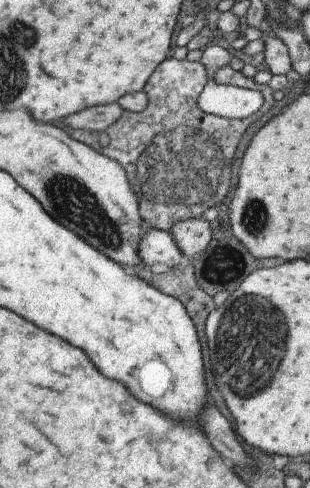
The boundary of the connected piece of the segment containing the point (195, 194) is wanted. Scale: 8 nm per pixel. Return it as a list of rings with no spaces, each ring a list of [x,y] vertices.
[[[168,58],[168,61],[164,62],[152,76],[145,90],[150,96],[148,110],[140,113],[126,111],[123,118],[106,131],[111,138],[108,146],[102,146],[102,131],[74,129],[75,140],[92,146],[96,151],[114,158],[123,164],[124,168],[127,168],[132,186],[140,197],[142,218],[148,222],[148,226],[152,224],[152,229],[171,231],[182,220],[200,218],[204,212],[214,207],[214,204],[218,206],[228,192],[232,192],[232,160],[236,160],[236,149],[240,148],[240,139],[247,129],[260,120],[276,102],[274,92],[267,85],[257,84],[253,79],[246,78],[241,71],[232,70],[227,65],[212,76],[215,84],[258,90],[264,96],[264,104],[258,112],[244,119],[226,119],[224,116],[215,116],[203,112],[197,104],[208,80],[210,78],[202,62]]]

